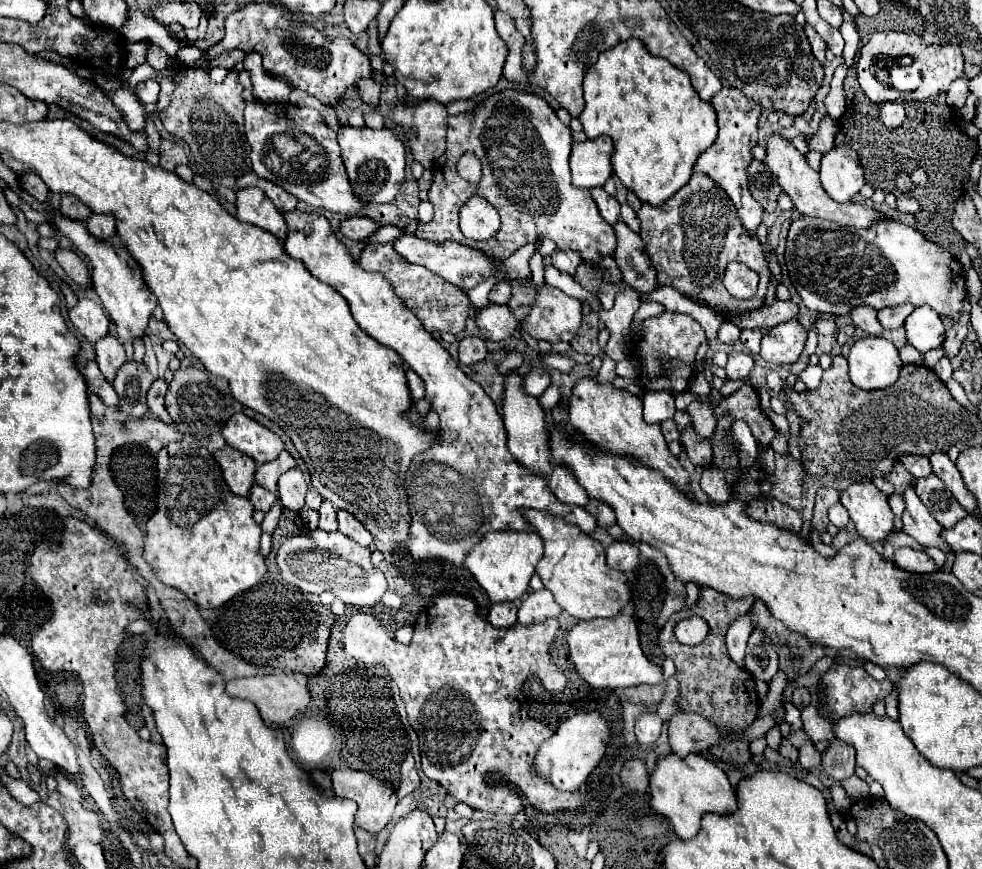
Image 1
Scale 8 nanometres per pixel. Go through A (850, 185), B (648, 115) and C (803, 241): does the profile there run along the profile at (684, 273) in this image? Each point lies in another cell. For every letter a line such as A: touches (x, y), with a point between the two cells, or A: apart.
A: apart
B: touches (668, 197)
C: apart

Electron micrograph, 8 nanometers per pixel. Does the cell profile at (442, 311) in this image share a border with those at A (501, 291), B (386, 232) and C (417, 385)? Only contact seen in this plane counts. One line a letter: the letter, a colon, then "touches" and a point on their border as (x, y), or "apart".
A: apart
B: touches (376, 243)
C: apart

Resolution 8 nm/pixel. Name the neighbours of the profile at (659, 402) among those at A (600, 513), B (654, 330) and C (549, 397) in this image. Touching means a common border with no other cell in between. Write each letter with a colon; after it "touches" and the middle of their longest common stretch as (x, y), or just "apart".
A: apart
B: touches (661, 389)
C: apart

